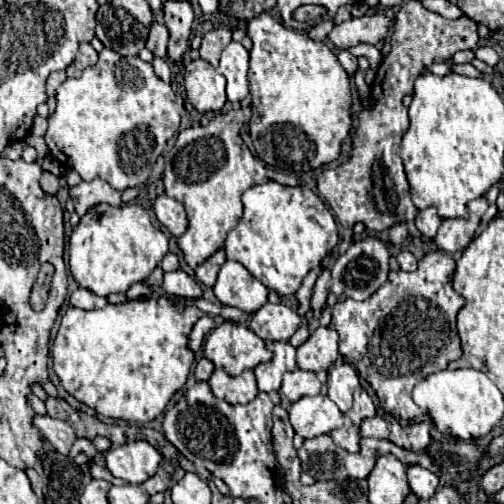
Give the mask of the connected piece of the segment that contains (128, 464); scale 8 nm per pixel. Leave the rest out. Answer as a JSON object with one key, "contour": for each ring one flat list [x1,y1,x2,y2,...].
{"contour":[[134,441,110,449,106,455,106,467,114,477,140,485,156,473,160,459,162,455,150,443]]}

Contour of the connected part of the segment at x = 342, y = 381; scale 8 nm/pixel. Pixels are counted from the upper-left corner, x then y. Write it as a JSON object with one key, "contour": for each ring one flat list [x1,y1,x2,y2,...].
{"contour":[[336,361,328,369,328,397,338,405,342,413,352,407,352,393,358,385,358,373,350,363]]}

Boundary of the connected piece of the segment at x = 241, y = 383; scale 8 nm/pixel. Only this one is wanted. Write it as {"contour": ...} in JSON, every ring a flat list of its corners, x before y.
{"contour":[[214,369,208,385,210,385,214,397,224,399,232,405,246,405,258,395,256,379,254,379,252,371,244,371,238,377,230,377,222,369]]}

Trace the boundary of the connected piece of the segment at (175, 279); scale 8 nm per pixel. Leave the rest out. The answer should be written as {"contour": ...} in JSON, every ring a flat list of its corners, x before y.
{"contour":[[174,271,174,273,164,273,164,293,174,293,176,297,186,297,186,299,200,299,202,289,200,285,184,271]]}

